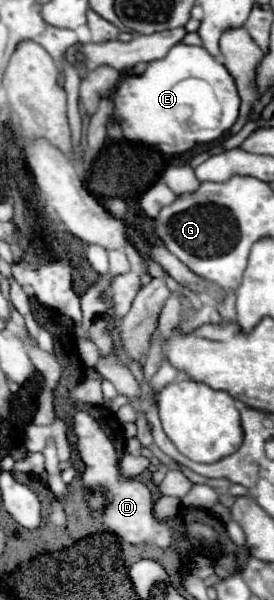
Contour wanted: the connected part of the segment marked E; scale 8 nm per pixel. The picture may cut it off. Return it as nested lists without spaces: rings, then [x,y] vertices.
[[[176,44],[166,58],[154,60],[148,64],[146,72],[140,76],[124,76],[118,82],[118,88],[112,94],[116,110],[124,110],[122,132],[124,136],[132,136],[136,142],[144,142],[156,146],[164,154],[182,154],[190,150],[194,144],[220,140],[238,118],[240,96],[236,90],[236,82],[232,74],[220,64],[204,46],[186,46]]]

